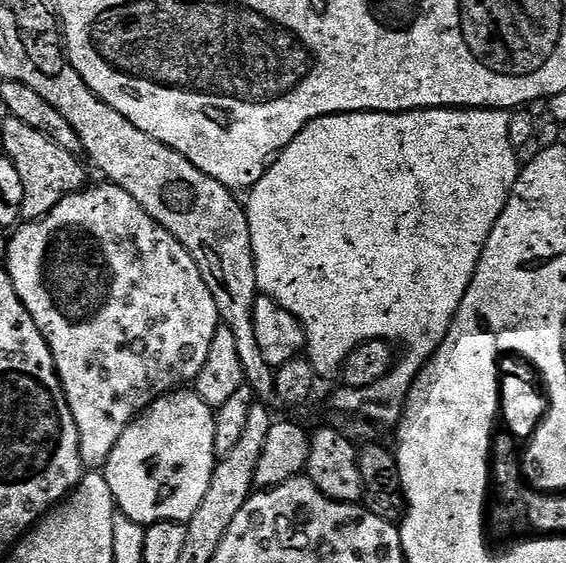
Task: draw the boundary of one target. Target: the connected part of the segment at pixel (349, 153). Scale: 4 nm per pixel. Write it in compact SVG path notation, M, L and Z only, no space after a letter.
M445 108L445 109L442 109L442 110L411 110L411 111L410 111L410 112L402 112L402 113L401 113L401 114L369 114L369 113L367 113L367 114L331 114L331 115L330 115L330 116L326 116L326 117L325 117L325 118L319 118L319 119L318 119L318 120L314 120L314 121L313 121L313 122L312 122L312 123L311 123L311 124L310 124L310 125L309 125L309 126L307 126L307 127L306 127L306 128L302 128L302 132L298 132L298 136L294 136L294 140L293 140L293 141L292 141L292 143L290 143L290 144L289 144L289 145L288 145L288 146L287 146L287 148L285 148L285 149L284 149L284 150L281 150L281 151L280 151L280 153L279 153L279 154L277 154L277 155L276 155L276 159L275 159L275 160L273 160L273 162L272 162L272 166L271 166L271 167L270 167L270 169L268 169L268 171L266 171L266 173L265 173L265 174L264 174L264 175L263 175L263 176L262 176L262 180L258 180L258 184L254 184L254 185L253 185L253 186L252 186L252 187L251 187L251 188L250 188L250 189L249 189L249 190L248 190L248 191L247 191L247 194L246 194L246 197L248 197L248 202L247 202L247 198L246 198L246 209L247 209L247 212L248 212L248 223L249 223L249 224L250 224L250 240L251 240L251 241L252 241L252 255L253 255L253 256L254 256L254 260L255 260L255 261L256 261L256 289L257 289L257 291L259 291L259 293L260 293L260 294L261 294L261 295L263 295L263 297L265 297L265 298L272 298L272 299L274 299L274 300L275 300L275 301L276 301L276 303L277 303L277 304L279 304L279 305L280 305L280 306L281 306L281 307L282 307L282 308L286 308L286 312L290 312L290 313L291 313L291 314L293 314L293 316L295 316L295 318L297 318L297 319L298 319L298 320L299 320L299 322L301 322L301 324L303 324L303 326L304 326L304 341L305 341L305 343L306 343L306 354L307 354L307 357L308 357L308 358L309 358L309 359L310 359L310 361L311 361L311 363L312 363L312 367L313 367L313 368L314 368L314 372L315 372L315 373L316 373L316 374L317 374L317 375L318 375L318 376L324 376L324 374L336 374L336 375L339 375L339 374L340 374L340 373L341 373L341 370L342 370L342 367L343 367L343 364L344 364L344 361L345 361L345 360L346 360L346 356L347 356L347 355L348 355L348 353L349 353L349 352L351 352L351 350L353 350L353 348L354 348L354 347L355 347L355 346L360 346L360 345L361 345L361 344L362 344L362 343L364 343L364 342L369 342L369 341L370 341L370 340L378 340L378 339L379 339L379 338L383 338L383 339L384 339L384 341L385 341L385 342L390 342L390 343L393 343L393 344L396 344L396 343L399 343L399 342L398 342L398 341L400 341L400 342L401 342L401 344L402 344L402 345L404 345L404 354L403 354L403 350L402 350L402 357L401 357L401 358L400 358L400 359L399 359L399 361L397 361L397 363L396 363L396 365L395 365L395 366L393 366L393 368L392 368L392 371L391 371L391 372L390 372L390 373L388 373L388 375L389 375L389 376L390 376L390 390L395 390L395 391L396 391L396 392L398 392L398 393L399 393L399 394L404 394L404 385L405 385L405 384L406 384L406 379L408 379L408 378L412 378L412 374L413 374L413 372L416 372L416 373L418 373L418 374L419 374L419 372L420 372L420 370L421 370L421 368L423 368L423 366L424 366L424 364L425 364L425 362L427 362L427 361L428 361L428 359L429 359L429 358L431 358L431 357L432 357L432 353L434 353L434 351L436 351L436 349L438 349L438 348L439 348L439 347L440 347L440 345L441 345L441 344L442 344L442 340L443 340L443 339L444 339L444 338L445 338L445 337L446 337L446 336L447 336L447 335L448 335L448 333L449 333L449 332L450 332L450 328L451 328L451 327L452 327L452 321L453 321L453 320L454 320L454 316L455 316L455 315L456 315L456 313L457 313L457 312L458 312L458 308L459 308L459 307L460 307L460 305L461 305L461 304L462 304L462 300L463 300L463 299L464 299L464 297L465 297L465 296L466 296L466 292L467 292L467 291L468 291L468 289L469 289L469 288L470 288L470 284L471 284L471 283L472 283L472 277L474 277L474 275L475 275L475 274L476 274L476 269L477 269L477 268L478 268L478 264L479 264L479 263L480 263L480 257L481 257L481 256L483 256L483 254L484 254L484 245L485 245L485 244L486 244L486 240L487 240L487 239L488 239L488 237L489 237L489 236L490 236L490 232L491 232L491 231L492 231L492 229L493 229L493 228L494 228L494 224L495 224L495 223L496 223L496 221L497 221L497 220L498 220L498 216L502 216L502 212L503 212L503 211L504 211L504 209L505 209L505 208L506 208L506 204L507 204L507 203L508 203L508 201L509 201L509 200L510 200L510 196L511 196L511 195L512 195L512 189L513 189L513 188L514 188L514 184L515 184L515 183L516 183L516 181L517 181L517 180L518 180L518 176L519 176L519 175L520 175L520 172L521 172L521 169L522 169L522 162L521 162L521 159L519 159L519 160L518 160L518 159L516 159L516 154L518 154L518 150L517 150L517 147L514 147L514 146L512 146L512 145L511 145L511 144L510 144L510 136L509 136L509 135L508 135L508 133L509 133L509 132L510 132L510 114L509 114L509 111L506 111L506 110L486 110L486 109L483 109L483 108Z

